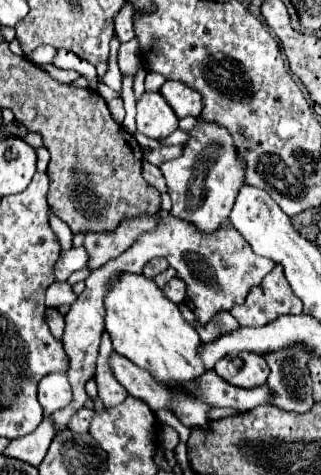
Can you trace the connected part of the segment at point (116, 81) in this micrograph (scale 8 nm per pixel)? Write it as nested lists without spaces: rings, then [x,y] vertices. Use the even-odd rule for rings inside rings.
[[[114,33],[110,42],[109,67],[103,77],[98,77],[99,82],[103,82],[114,91],[121,94],[122,91],[122,74],[117,64],[117,54],[121,43]]]

